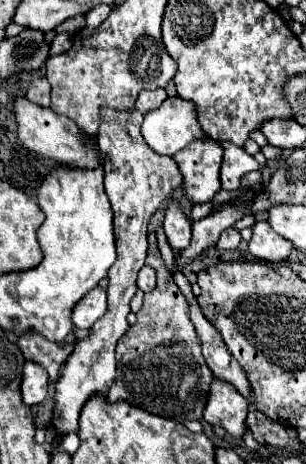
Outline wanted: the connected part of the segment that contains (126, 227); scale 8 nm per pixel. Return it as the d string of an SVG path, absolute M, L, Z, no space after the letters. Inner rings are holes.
M111 108L101 110L101 126L97 134L97 144L105 158L105 192L111 202L113 210L113 224L115 224L115 244L117 244L117 260L109 270L109 310L103 318L95 322L91 328L91 334L85 340L79 340L75 344L75 350L71 358L65 362L65 370L61 372L61 378L57 380L55 388L55 410L51 424L57 434L75 432L77 430L77 418L83 408L83 404L93 394L107 394L109 386L115 380L115 344L129 328L127 314L129 314L129 302L137 290L137 272L145 264L145 252L147 252L147 222L159 208L159 204L169 198L173 190L183 186L183 178L179 172L179 166L169 156L155 154L147 142L141 136L141 122L143 114L127 112L119 114Z

